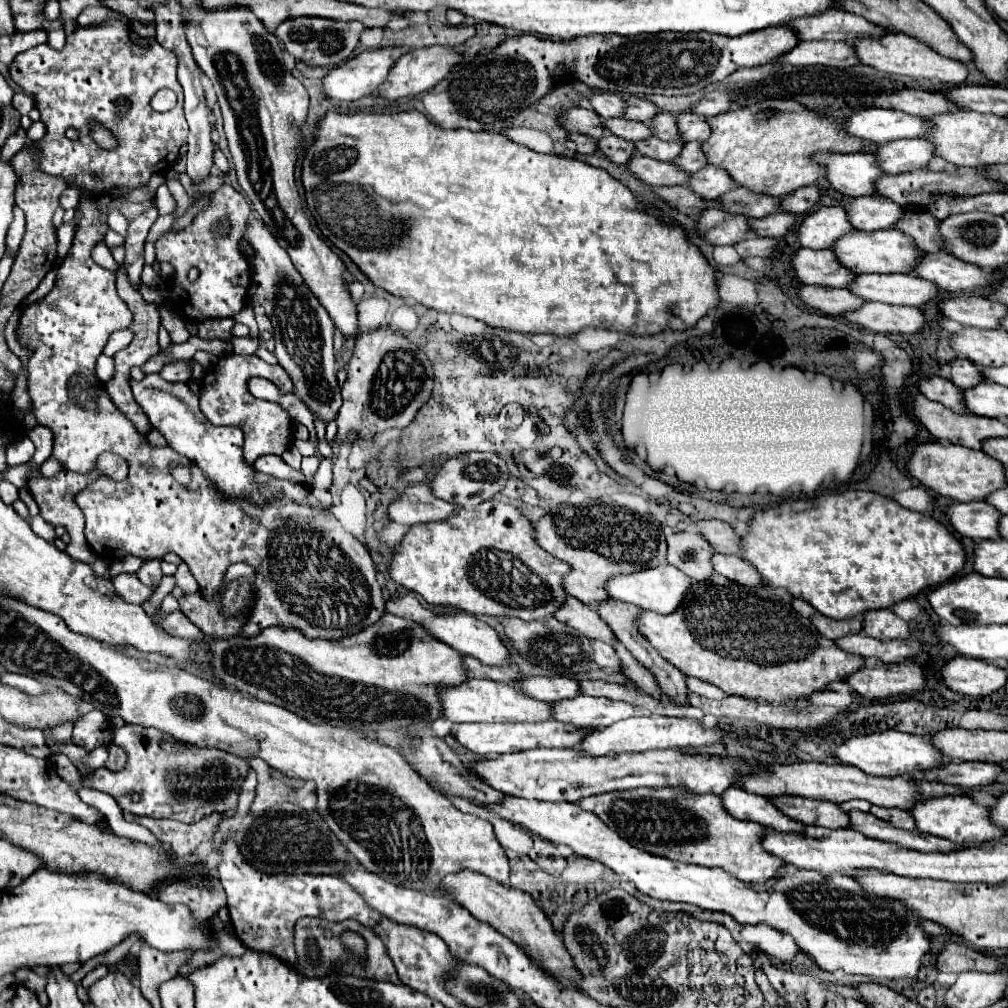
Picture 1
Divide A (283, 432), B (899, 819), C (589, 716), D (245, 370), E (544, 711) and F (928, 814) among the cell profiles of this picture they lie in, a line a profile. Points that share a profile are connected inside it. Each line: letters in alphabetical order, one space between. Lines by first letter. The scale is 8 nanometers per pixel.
A D
B
C
E
F

